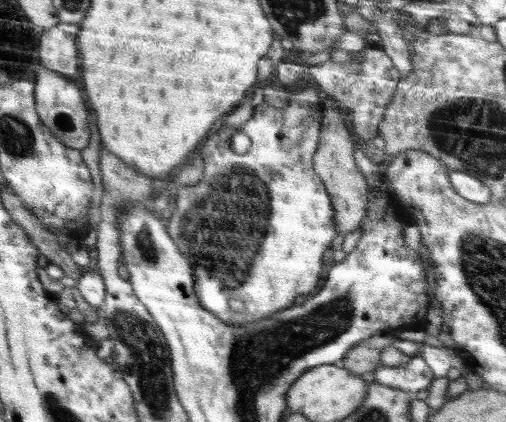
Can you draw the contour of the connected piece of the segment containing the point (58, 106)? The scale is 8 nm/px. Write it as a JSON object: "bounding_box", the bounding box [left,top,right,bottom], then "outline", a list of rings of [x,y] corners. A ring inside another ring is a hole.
{"bounding_box":[34,68,91,150],"outline":[[[39,68],[34,85],[34,101],[38,117],[59,143],[74,150],[88,147],[91,132],[86,97],[72,79],[50,69]]]}

